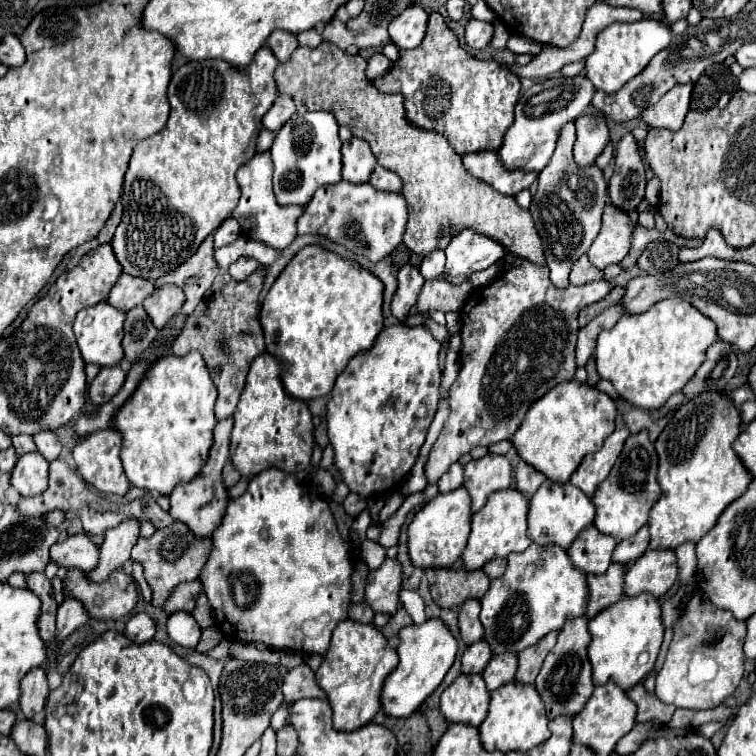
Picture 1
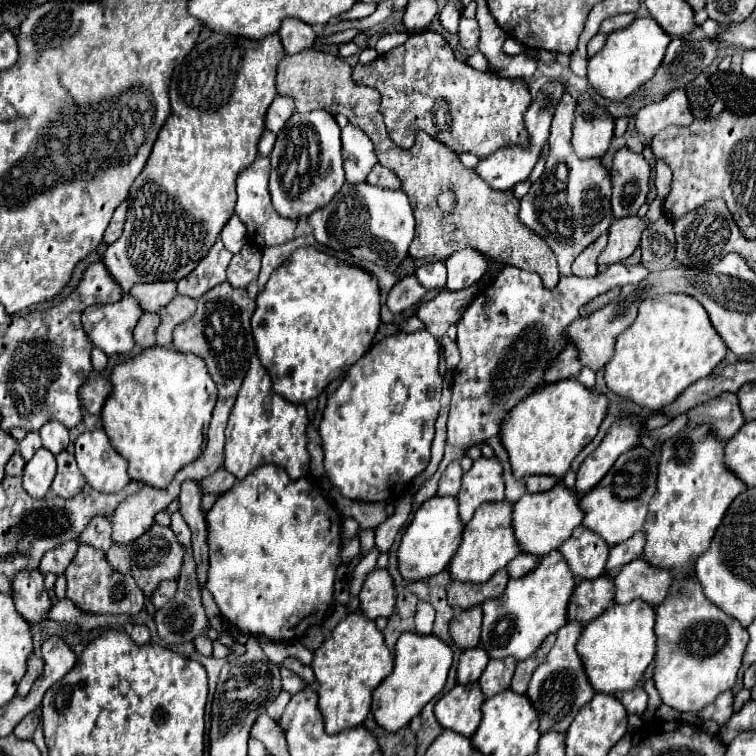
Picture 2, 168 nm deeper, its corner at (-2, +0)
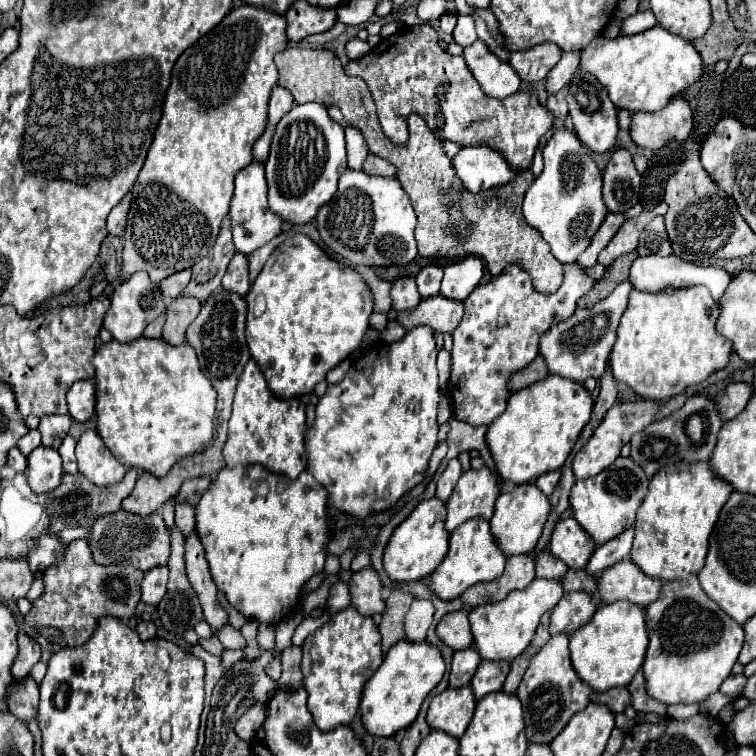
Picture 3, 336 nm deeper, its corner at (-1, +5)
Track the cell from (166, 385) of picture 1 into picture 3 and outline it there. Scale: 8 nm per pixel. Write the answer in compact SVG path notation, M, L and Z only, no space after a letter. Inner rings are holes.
M139 338L131 342L111 340L97 348L93 366L97 396L97 432L123 466L147 470L155 476L165 476L177 460L201 452L203 448L207 448L207 444L211 444L217 428L217 392L207 376L201 372L197 354L189 344L171 346L161 338Z

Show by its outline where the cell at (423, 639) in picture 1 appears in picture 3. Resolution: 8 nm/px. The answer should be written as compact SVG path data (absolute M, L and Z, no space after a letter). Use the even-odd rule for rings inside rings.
M397 642L387 654L379 670L367 680L361 698L361 722L375 736L393 736L399 730L409 728L419 714L425 696L441 682L445 674L445 662L441 652L427 642Z

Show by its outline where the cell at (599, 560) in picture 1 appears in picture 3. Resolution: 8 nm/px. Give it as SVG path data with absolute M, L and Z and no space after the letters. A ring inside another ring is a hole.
M565 518L555 526L553 536L549 540L549 550L569 568L581 570L587 566L587 560L591 558L595 544L589 538L589 534L577 524L575 518Z

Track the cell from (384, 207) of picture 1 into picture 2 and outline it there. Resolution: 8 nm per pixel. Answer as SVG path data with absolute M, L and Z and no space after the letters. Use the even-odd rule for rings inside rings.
M344 183L340 193L336 193L326 207L308 217L308 223L314 229L318 243L372 261L390 271L396 271L402 263L414 237L414 213L406 193L402 189L390 191L368 183Z

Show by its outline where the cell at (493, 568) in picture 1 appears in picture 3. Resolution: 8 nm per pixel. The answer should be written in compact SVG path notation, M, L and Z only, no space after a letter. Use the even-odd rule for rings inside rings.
M539 552L535 558L535 566L539 578L553 578L553 580L561 580L569 570L567 564L563 564L551 552Z

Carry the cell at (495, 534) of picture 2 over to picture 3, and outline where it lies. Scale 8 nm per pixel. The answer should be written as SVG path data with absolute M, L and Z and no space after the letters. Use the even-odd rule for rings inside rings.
M469 520L461 524L455 532L449 536L449 552L445 560L431 572L429 576L429 590L437 594L441 600L449 602L459 598L469 586L477 582L491 582L503 574L505 568L505 554L495 544L495 538L491 534L487 520Z

